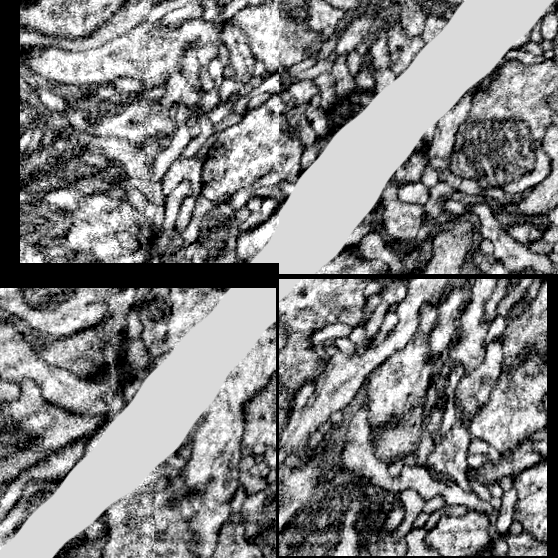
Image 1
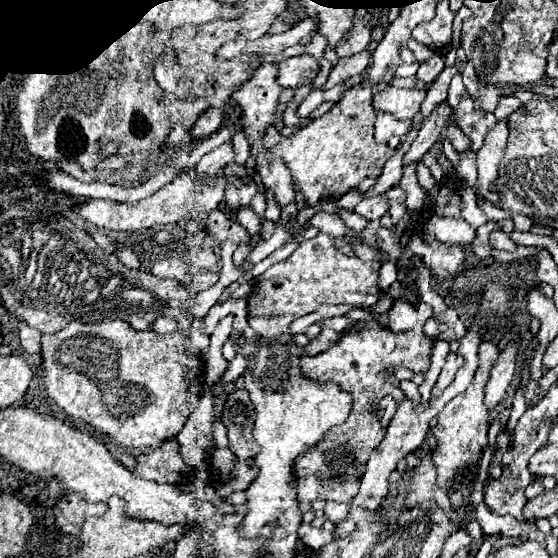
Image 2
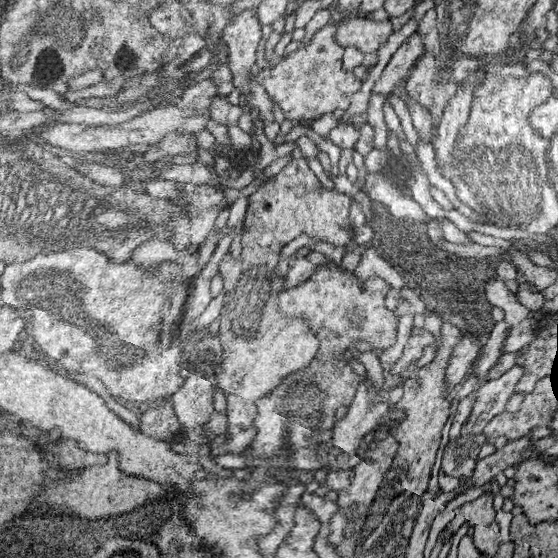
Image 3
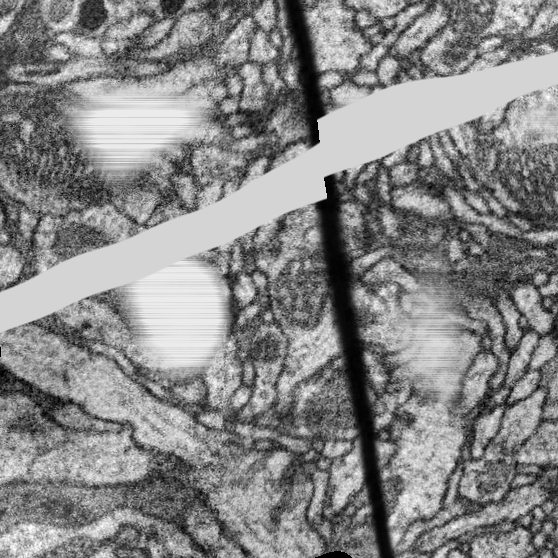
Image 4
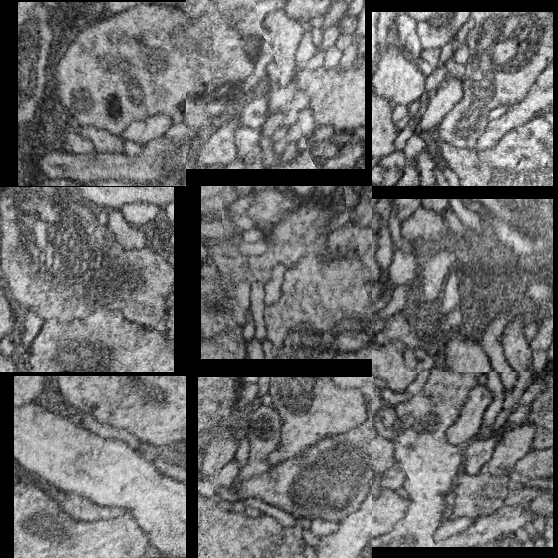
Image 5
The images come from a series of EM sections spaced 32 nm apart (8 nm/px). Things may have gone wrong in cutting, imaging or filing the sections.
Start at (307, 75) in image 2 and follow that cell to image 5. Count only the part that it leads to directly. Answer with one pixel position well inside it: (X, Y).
(304, 5)

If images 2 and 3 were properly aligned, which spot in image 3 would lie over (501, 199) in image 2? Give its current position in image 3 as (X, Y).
(456, 192)

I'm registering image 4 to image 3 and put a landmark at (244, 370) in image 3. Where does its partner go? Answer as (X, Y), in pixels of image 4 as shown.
(304, 349)

